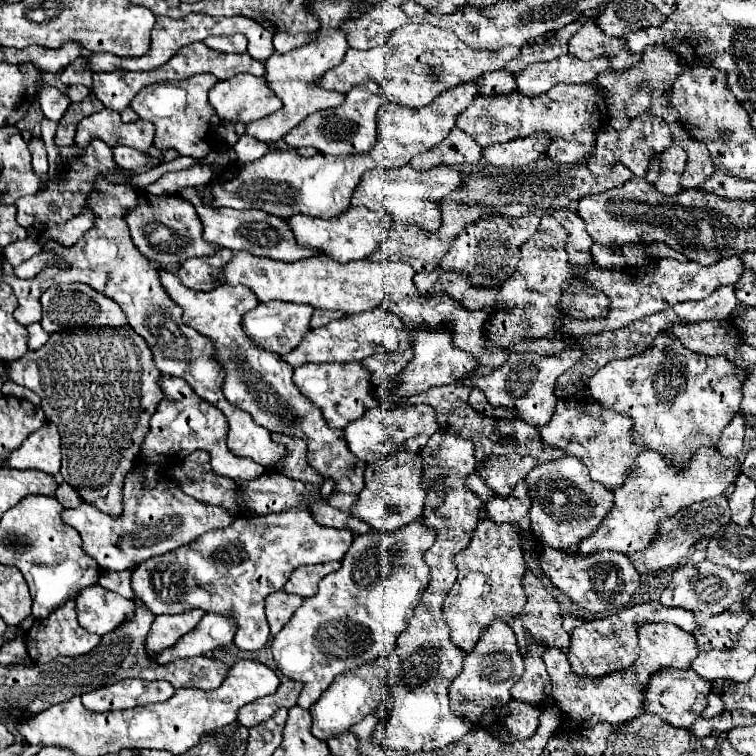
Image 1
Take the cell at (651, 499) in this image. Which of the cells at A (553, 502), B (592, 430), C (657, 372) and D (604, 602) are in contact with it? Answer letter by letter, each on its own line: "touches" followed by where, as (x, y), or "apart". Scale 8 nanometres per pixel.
A: touches (600, 522)
B: touches (627, 470)
C: touches (671, 466)
D: touches (601, 550)

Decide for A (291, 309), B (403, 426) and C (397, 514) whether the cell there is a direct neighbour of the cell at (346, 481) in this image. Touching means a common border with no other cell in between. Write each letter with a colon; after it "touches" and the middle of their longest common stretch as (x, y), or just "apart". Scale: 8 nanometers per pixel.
A: touches (252, 337)
B: touches (350, 449)
C: touches (363, 480)

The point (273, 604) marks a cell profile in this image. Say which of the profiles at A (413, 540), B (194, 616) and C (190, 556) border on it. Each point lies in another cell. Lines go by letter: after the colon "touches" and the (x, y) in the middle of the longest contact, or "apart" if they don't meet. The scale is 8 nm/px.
A: touches (290, 618)
B: apart
C: touches (264, 611)

